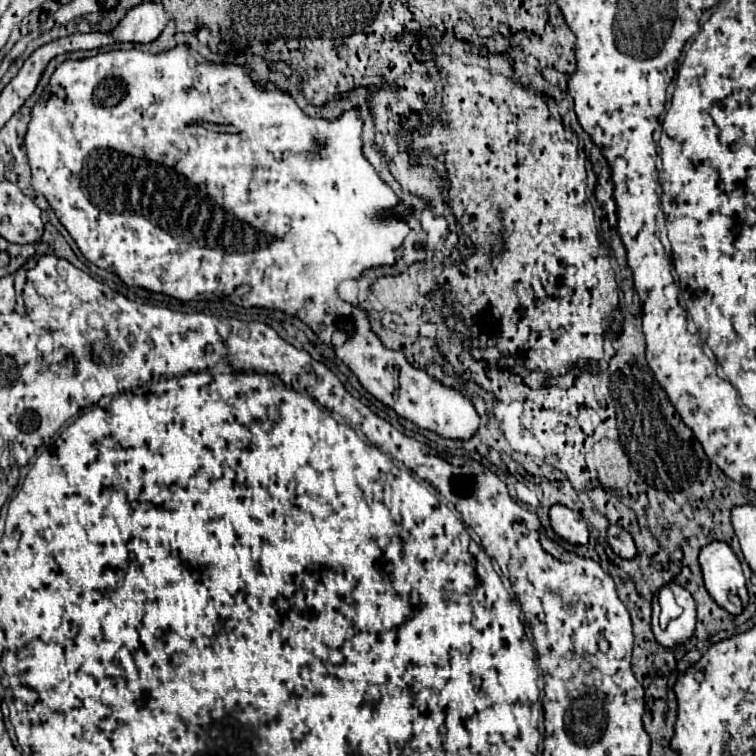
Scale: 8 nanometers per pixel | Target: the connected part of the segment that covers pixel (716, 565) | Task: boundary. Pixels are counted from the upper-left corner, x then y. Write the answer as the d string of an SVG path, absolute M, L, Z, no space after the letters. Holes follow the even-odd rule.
M711 542L699 554L705 586L711 598L731 614L741 614L749 604L749 594L745 586L745 576L741 562L727 542ZM729 594L735 594L741 604L733 604Z

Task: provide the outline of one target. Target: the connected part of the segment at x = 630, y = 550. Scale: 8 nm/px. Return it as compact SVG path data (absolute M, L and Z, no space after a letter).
M609 526L607 542L613 548L613 552L621 558L635 558L635 554L637 554L631 534L627 530L623 530L621 526Z

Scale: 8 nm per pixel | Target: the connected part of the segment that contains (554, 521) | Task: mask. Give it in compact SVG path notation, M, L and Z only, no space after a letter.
M555 504L551 506L549 516L551 516L551 526L559 538L567 540L569 544L587 544L589 530L581 514L569 510L563 504Z

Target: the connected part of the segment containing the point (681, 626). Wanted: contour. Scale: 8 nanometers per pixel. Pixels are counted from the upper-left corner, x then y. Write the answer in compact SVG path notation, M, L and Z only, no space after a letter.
M669 584L669 588L673 590L675 594L675 602L679 606L683 606L683 614L677 618L677 620L671 620L667 624L665 630L659 628L659 604L657 600L653 600L653 614L651 614L651 628L653 628L653 634L655 634L655 640L665 646L665 648L675 648L677 644L683 644L687 642L691 636L693 636L693 630L695 630L695 600L693 596L689 594L689 590L685 590L683 586L679 584Z

